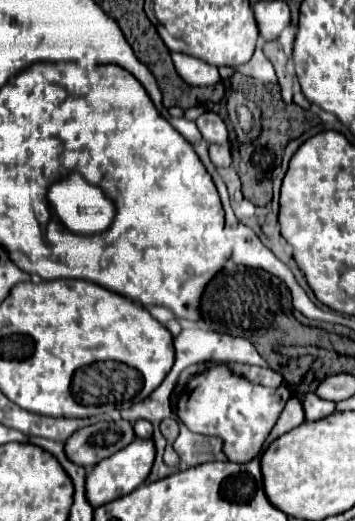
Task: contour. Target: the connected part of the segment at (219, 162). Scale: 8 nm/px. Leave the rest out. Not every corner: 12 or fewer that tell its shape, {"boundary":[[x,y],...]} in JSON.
{"boundary":[[210,145],[210,159],[216,167],[230,167],[228,145]]}

